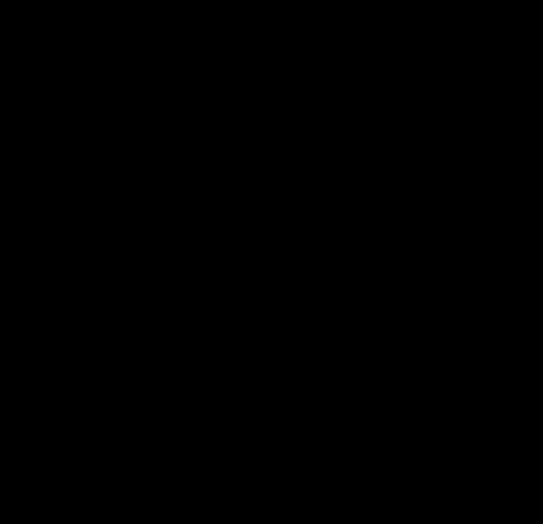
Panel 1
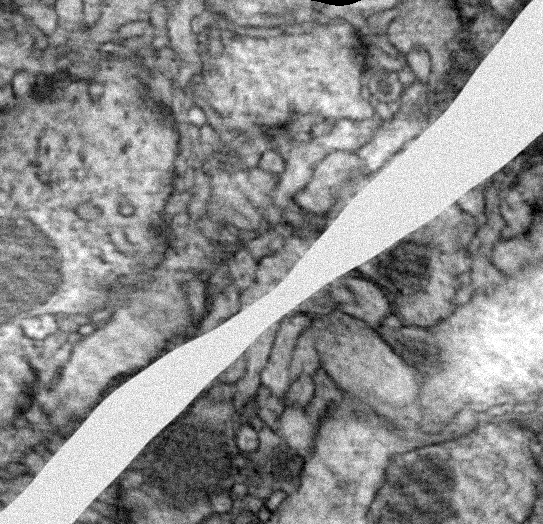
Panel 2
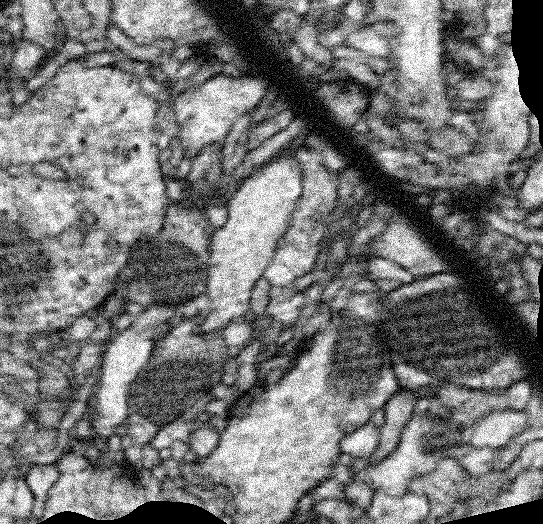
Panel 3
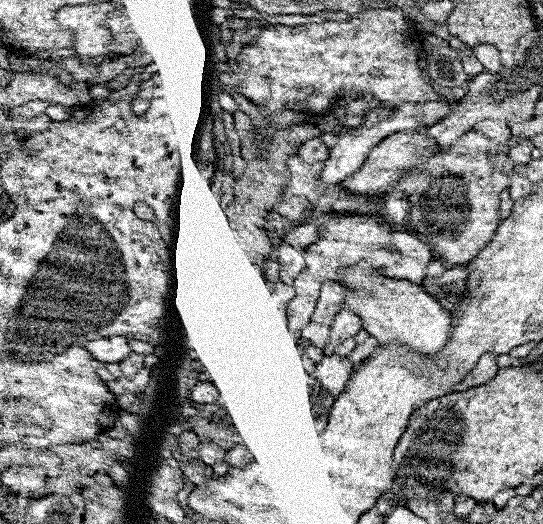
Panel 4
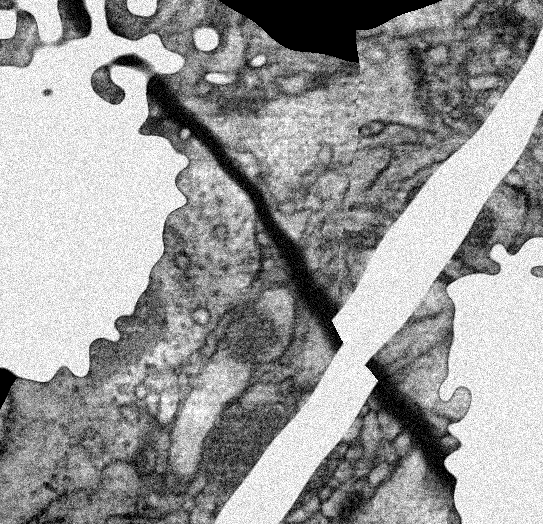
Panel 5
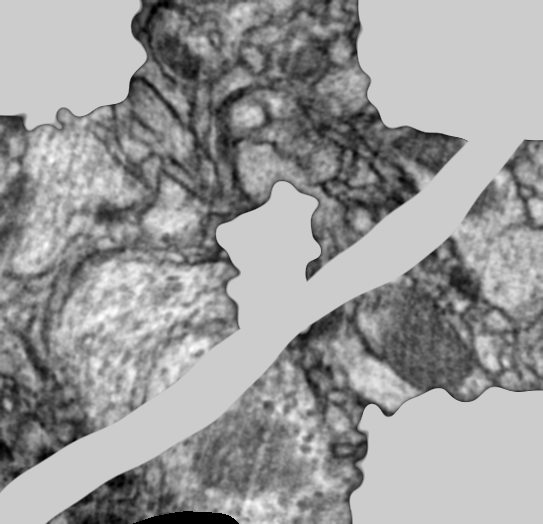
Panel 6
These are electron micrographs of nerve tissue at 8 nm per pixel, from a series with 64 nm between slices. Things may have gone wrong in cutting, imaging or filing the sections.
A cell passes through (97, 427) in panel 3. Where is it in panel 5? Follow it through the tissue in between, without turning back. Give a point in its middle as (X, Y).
(225, 377)

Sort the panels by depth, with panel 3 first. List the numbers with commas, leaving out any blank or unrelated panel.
3, 6, 5, 2, 4

